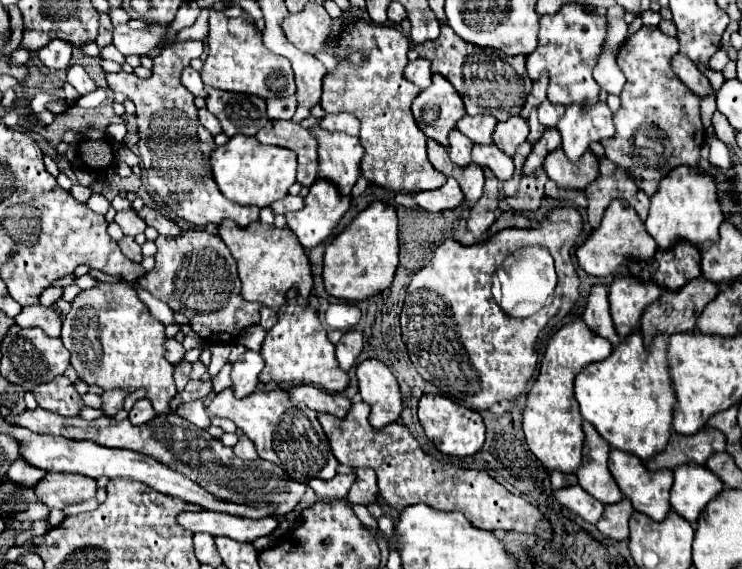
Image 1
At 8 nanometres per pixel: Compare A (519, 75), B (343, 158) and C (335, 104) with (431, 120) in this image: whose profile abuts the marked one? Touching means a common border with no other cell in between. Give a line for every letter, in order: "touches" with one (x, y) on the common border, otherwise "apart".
A: touches (453, 88)
B: apart
C: touches (415, 119)

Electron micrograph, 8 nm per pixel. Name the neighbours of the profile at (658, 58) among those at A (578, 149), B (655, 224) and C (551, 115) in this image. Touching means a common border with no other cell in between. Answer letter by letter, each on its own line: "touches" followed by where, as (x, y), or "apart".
A: touches (614, 129)
B: touches (671, 171)
C: apart

